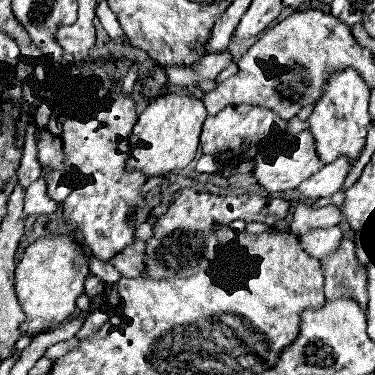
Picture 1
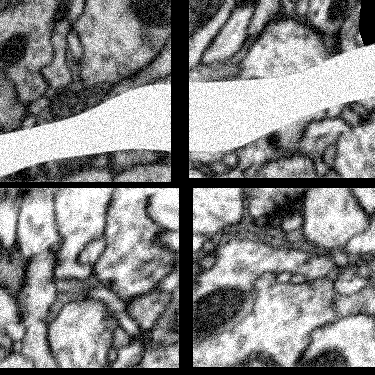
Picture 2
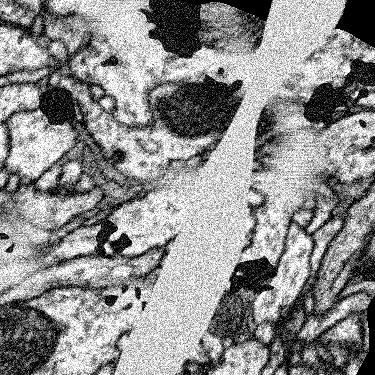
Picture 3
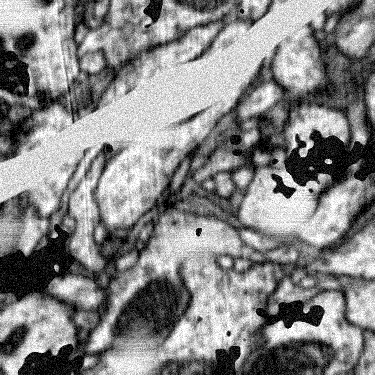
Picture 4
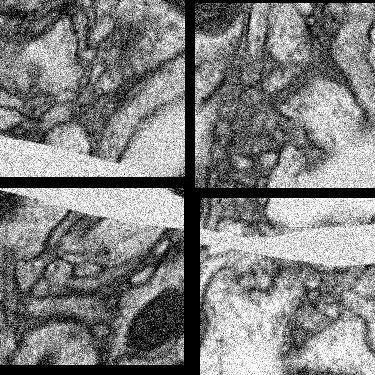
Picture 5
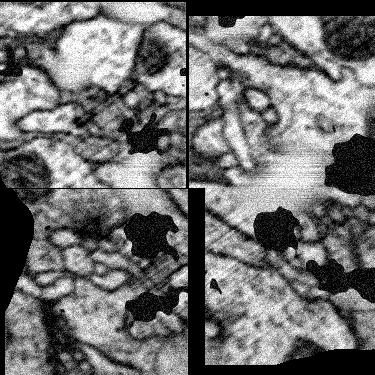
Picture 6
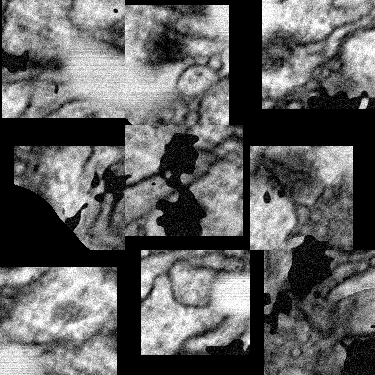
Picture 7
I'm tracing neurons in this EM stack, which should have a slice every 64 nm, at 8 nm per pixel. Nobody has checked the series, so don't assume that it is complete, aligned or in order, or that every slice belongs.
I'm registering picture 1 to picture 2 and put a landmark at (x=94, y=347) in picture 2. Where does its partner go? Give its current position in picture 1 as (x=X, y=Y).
(x=61, y=293)

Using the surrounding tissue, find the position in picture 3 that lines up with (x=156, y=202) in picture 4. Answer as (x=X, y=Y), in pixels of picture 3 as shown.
(x=147, y=193)

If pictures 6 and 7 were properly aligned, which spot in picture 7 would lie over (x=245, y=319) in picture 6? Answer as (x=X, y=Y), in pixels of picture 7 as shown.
(x=228, y=219)

